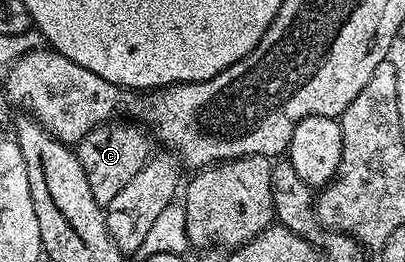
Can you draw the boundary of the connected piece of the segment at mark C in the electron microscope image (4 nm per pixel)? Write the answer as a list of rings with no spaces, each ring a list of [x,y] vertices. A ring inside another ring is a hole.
[[[119,123],[98,124],[96,128],[89,130],[77,145],[77,155],[81,162],[81,170],[85,170],[89,180],[89,190],[93,190],[96,202],[104,206],[113,202],[113,198],[117,198],[121,190],[125,190],[125,182],[129,182],[129,178],[143,168],[153,150],[148,133],[138,123]]]

